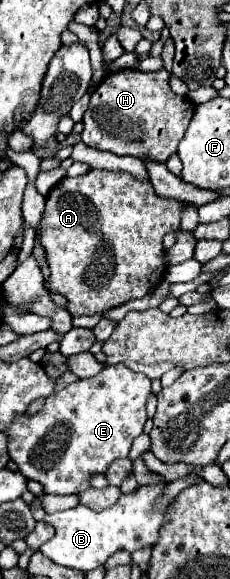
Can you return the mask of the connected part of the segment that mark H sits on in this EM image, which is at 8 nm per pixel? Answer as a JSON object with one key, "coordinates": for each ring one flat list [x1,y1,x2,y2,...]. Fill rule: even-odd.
{"coordinates":[[126,68,122,72,106,74,102,84,90,94,88,110,82,118,82,142,112,154,148,156,156,162,166,162,176,152,178,142,194,116,194,102,178,96,168,86,168,72,140,72]]}

